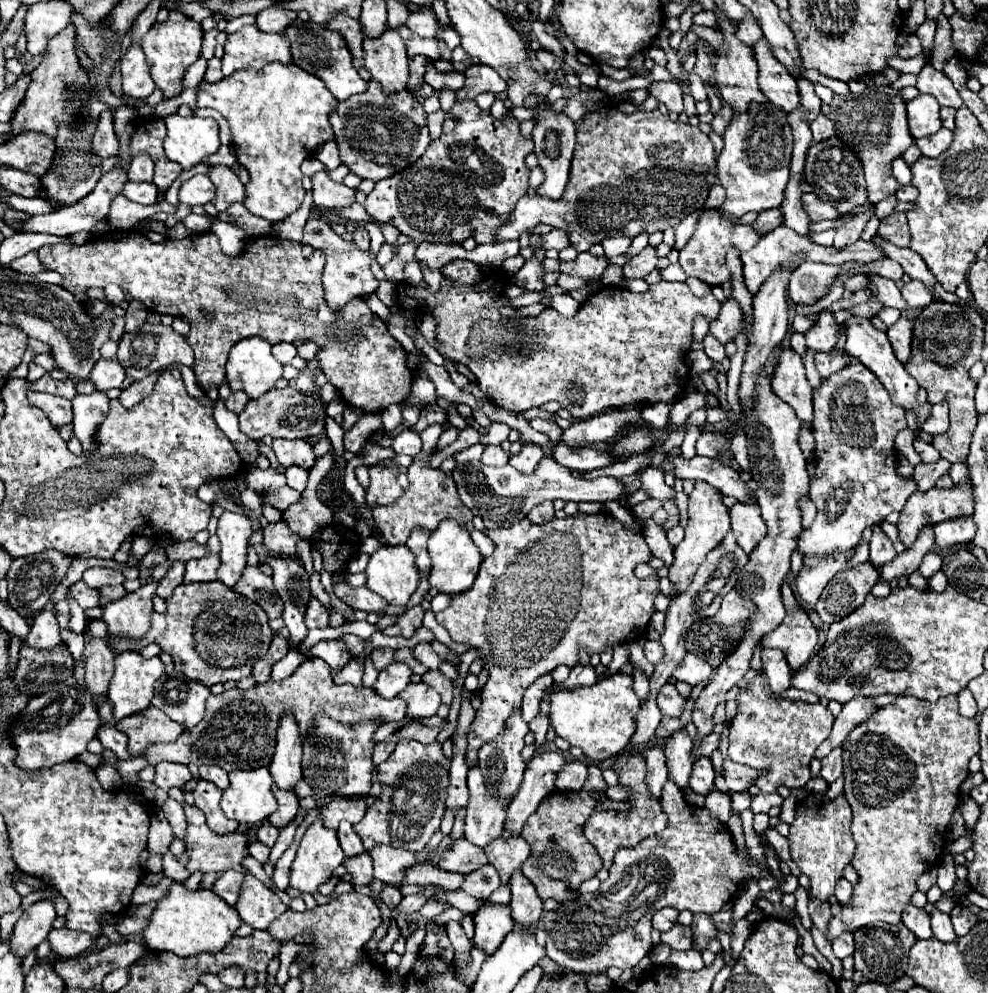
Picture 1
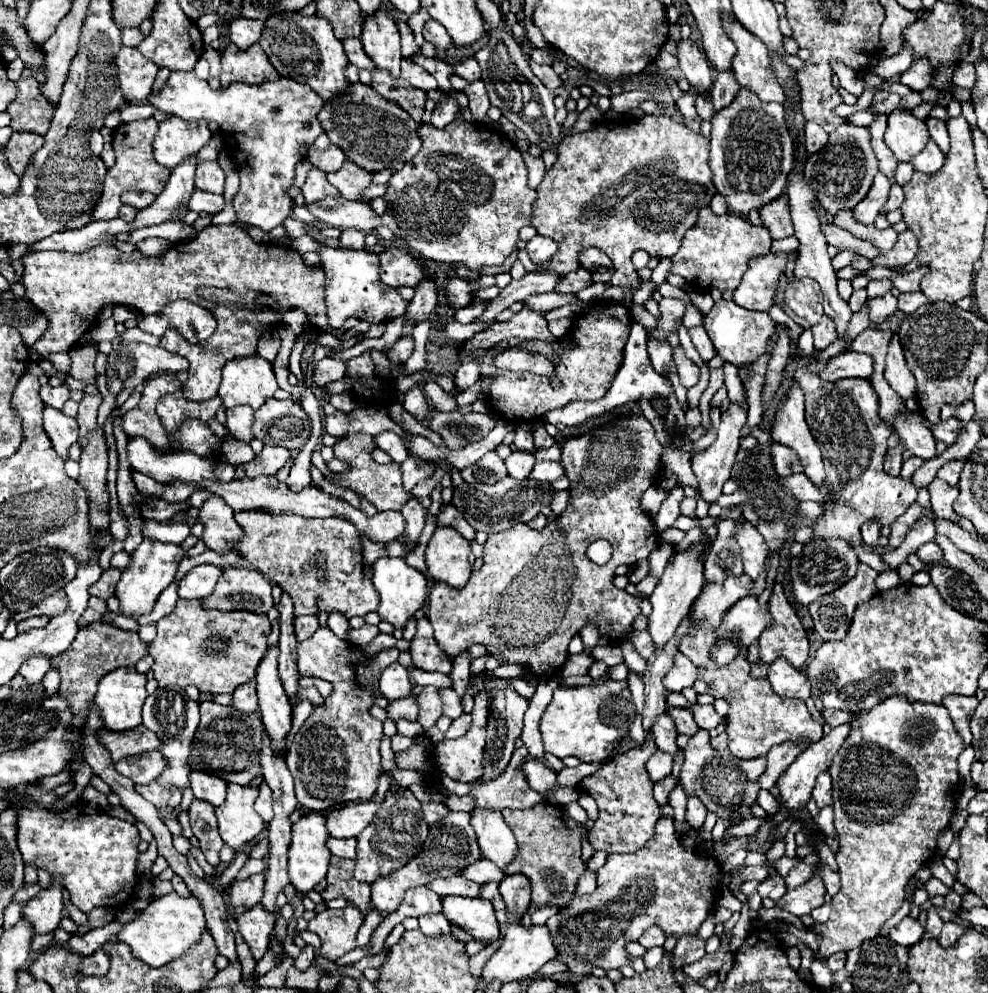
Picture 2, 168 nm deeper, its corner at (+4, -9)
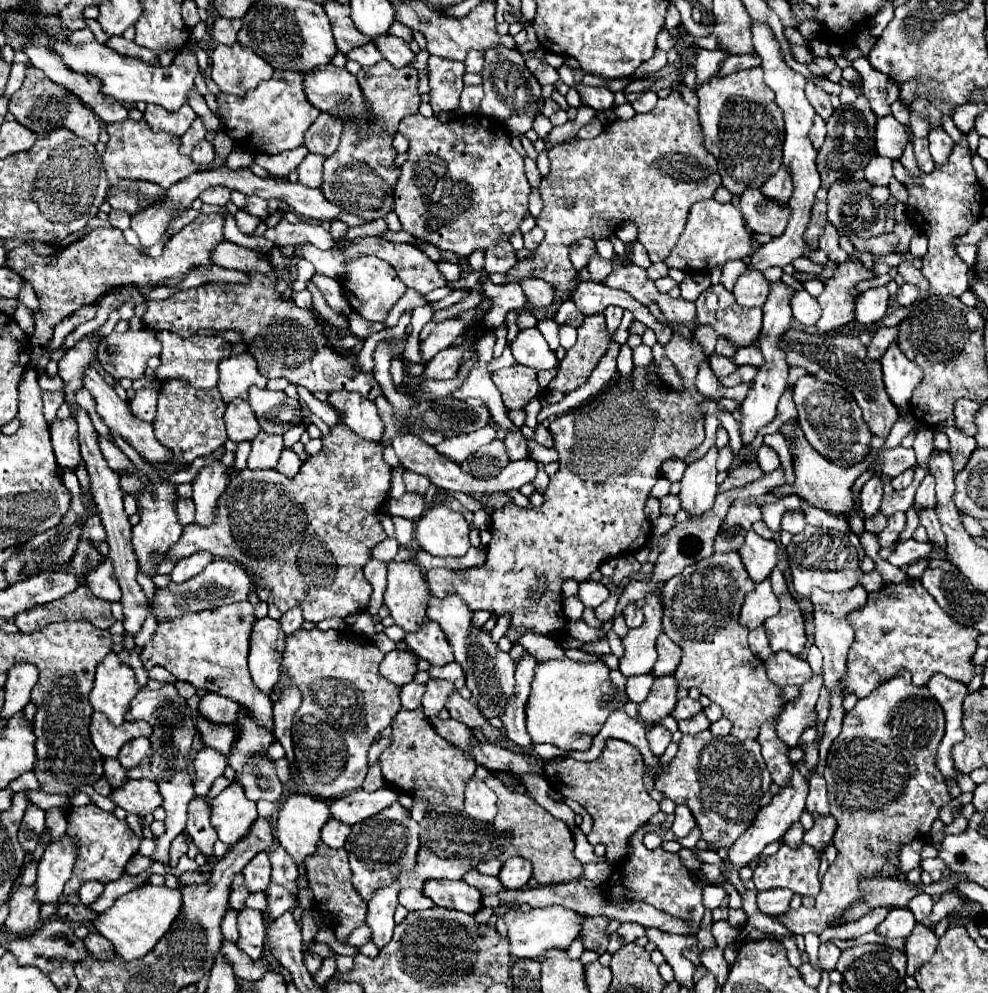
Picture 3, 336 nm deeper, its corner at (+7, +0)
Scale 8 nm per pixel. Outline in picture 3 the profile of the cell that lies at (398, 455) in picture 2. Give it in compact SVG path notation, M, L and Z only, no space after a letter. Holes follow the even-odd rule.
M346 389L334 391L328 397L328 403L336 409L340 409L344 417L344 425L348 425L358 437L366 441L382 441L384 435L384 423L378 415L378 409L374 401L368 401L360 397L360 393L352 393Z

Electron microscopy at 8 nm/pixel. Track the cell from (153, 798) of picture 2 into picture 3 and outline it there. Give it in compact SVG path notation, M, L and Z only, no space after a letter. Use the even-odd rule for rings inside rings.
M150 779L128 781L124 787L114 791L110 795L110 799L118 807L122 807L134 815L148 815L156 807L162 805L162 795L158 791L158 785L156 785L156 781L150 781Z

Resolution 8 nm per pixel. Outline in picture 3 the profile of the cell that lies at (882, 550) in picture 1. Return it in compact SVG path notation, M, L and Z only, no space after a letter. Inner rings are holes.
M874 475L860 493L860 501L862 501L862 511L866 515L866 519L872 519L878 509L880 509L880 501L882 501L882 489L880 489L880 475Z

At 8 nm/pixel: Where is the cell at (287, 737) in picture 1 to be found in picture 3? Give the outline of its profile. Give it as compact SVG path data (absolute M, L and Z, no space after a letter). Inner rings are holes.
M270 617L258 619L252 629L252 645L248 655L250 675L256 687L266 695L272 695L280 677L284 637L286 635L280 629L280 623Z

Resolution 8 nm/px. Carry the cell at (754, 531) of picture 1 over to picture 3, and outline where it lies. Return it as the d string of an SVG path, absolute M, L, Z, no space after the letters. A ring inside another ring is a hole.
M750 531L738 553L742 557L742 563L744 563L750 579L754 583L760 583L772 573L772 569L776 565L778 545L774 541L762 539L756 531Z

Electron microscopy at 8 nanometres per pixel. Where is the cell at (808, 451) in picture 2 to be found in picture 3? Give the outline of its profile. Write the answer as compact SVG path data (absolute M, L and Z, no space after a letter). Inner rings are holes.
M794 427L794 433L786 437L786 443L790 447L790 453L792 453L792 459L794 459L794 473L796 473L796 483L794 485L784 484L778 488L775 488L772 493L777 497L784 495L796 494L800 497L804 497L806 501L810 501L812 505L824 509L824 511L830 511L830 513L836 513L836 515L846 515L846 511L854 505L854 499L852 499L852 493L850 493L850 487L852 483L856 481L856 477L860 477L865 471L868 471L866 467L870 467L871 461L873 461L877 455L885 448L872 450L871 455L865 458L865 461L854 465L854 467L838 467L836 463L828 461L826 457L822 457L816 449L812 449L812 445L806 441L804 433L802 433L802 427Z

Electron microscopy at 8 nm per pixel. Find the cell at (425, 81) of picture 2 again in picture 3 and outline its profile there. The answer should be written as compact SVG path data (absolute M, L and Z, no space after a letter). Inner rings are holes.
M394 35L382 37L378 49L380 49L382 57L384 57L386 61L390 61L396 69L400 69L400 67L408 67L408 65L412 65L414 59L416 59L416 55L410 51L408 43L406 43L404 39L394 37Z

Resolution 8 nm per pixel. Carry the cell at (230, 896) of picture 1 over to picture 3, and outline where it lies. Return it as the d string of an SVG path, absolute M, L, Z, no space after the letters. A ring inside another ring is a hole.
M258 853L246 867L244 867L244 885L250 891L266 891L270 885L270 861L268 853Z

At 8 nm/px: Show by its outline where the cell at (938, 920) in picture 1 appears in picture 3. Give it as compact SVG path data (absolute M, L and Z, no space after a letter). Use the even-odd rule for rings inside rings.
M920 893L920 895L916 895L916 897L908 903L908 909L914 913L916 921L924 921L924 919L930 917L930 913L932 913L932 905L934 905L932 897L926 895L926 893Z

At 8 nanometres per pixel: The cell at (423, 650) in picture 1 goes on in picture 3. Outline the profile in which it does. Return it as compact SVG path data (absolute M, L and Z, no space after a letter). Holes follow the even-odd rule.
M424 619L418 631L406 633L404 643L408 649L412 649L420 659L426 659L432 665L446 665L452 663L452 647L448 645L448 639L444 637L444 631L436 621Z

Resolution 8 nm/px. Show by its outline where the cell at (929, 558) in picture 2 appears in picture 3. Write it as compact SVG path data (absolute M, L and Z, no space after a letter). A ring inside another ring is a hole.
M908 539L904 543L898 543L896 551L888 557L888 561L896 567L900 565L912 565L916 561L922 561L922 559L928 559L932 555L932 543L920 543L916 539Z

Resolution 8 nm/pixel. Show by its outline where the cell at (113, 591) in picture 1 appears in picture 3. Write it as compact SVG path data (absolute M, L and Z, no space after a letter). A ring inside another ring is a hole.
M78 587L60 601L46 603L42 607L20 613L20 617L14 617L18 629L24 633L34 633L36 629L54 621L80 621L80 619L90 621L100 629L110 629L114 625L110 603L92 595L88 587Z

